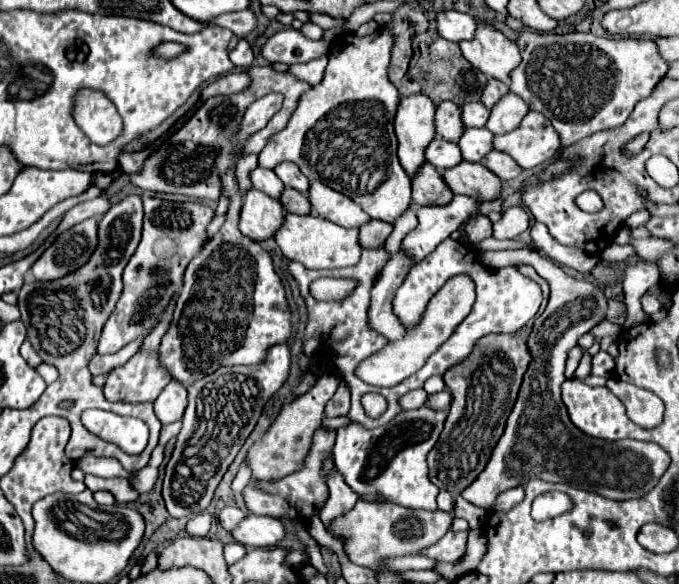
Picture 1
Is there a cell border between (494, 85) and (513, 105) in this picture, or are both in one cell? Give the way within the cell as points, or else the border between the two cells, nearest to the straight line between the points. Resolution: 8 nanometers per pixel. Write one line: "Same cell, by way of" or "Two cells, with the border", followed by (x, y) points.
Two cells, with the border (490, 109), (493, 109), (493, 106), (503, 96), (510, 94), (510, 92)

